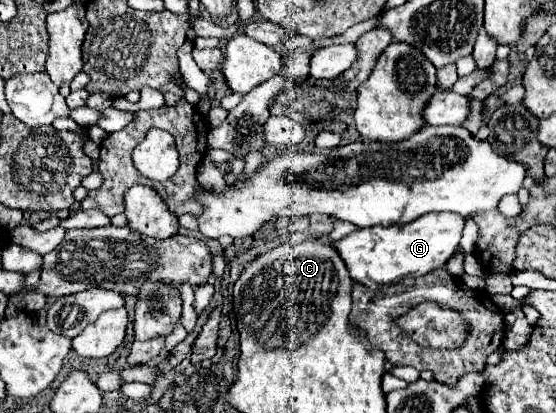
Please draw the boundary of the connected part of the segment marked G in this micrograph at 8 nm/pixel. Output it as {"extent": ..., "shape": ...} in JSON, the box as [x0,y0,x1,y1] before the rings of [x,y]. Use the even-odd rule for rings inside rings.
{"extent":[336,212,466,289],"shape":[[[432,212],[400,227],[366,227],[356,229],[346,239],[336,241],[340,257],[348,265],[350,277],[370,289],[394,283],[406,275],[420,277],[440,269],[458,251],[466,219],[452,212]]]}

